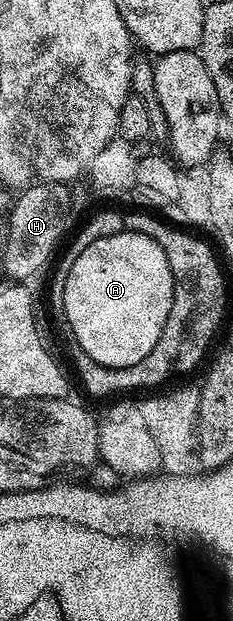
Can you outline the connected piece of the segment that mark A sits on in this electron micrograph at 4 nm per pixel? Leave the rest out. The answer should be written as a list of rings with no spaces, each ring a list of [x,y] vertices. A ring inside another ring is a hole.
[[[125,229],[112,237],[100,237],[100,241],[92,241],[76,261],[69,263],[65,272],[66,280],[60,296],[62,311],[74,334],[73,342],[84,349],[92,361],[105,367],[131,367],[144,361],[144,357],[156,349],[156,341],[160,341],[164,321],[168,321],[172,309],[174,285],[165,251],[152,237]]]

